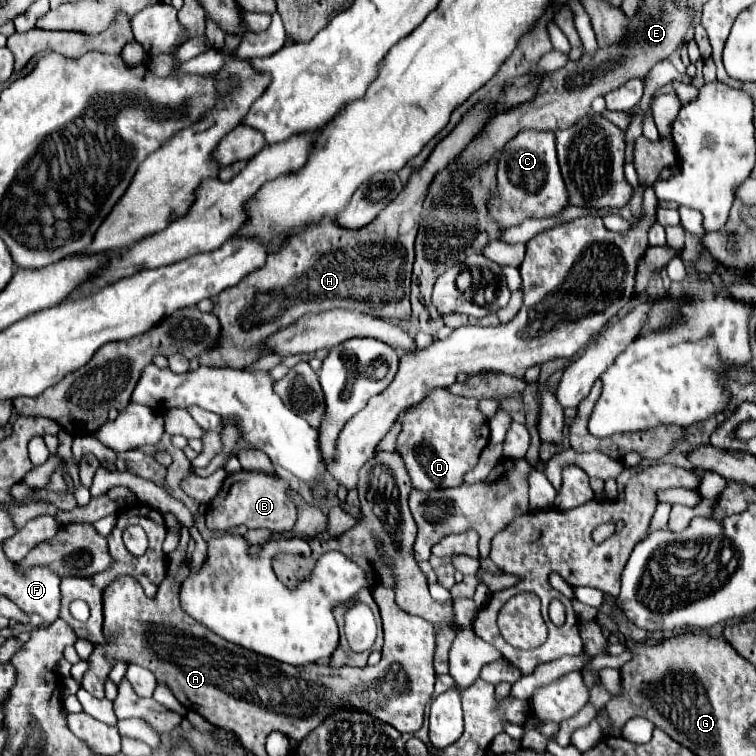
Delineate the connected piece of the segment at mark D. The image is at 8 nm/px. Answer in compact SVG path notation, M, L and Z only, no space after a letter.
M446 388L430 392L420 404L402 412L398 420L402 424L398 452L406 462L414 488L422 492L462 486L464 474L476 466L490 438L488 418L478 410L478 400L454 396Z

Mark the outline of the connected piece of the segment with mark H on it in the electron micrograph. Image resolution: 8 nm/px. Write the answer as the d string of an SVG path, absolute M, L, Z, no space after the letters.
M474 106L434 148L426 164L410 176L402 194L398 194L398 198L368 226L348 230L338 226L334 218L322 218L320 222L306 226L300 234L290 236L288 246L270 254L264 268L248 274L238 286L214 296L214 314L220 318L222 336L214 350L200 356L200 366L248 368L248 362L262 356L260 342L280 328L294 324L304 314L348 308L384 320L408 320L414 238L420 226L420 212L428 186L436 172L464 150L466 142L474 136L474 130L478 130L478 122L486 122L486 114L492 114L488 106Z

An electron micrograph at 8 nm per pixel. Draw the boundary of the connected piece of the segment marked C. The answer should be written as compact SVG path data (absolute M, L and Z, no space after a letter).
M520 130L506 146L498 160L498 192L488 200L488 210L500 228L520 226L528 218L558 216L570 206L568 192L560 174L554 132Z

